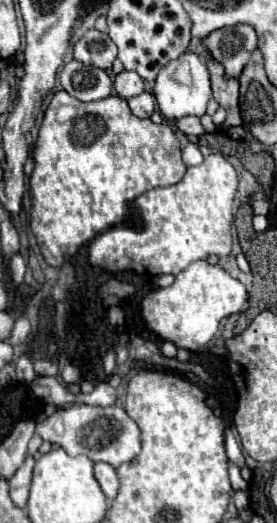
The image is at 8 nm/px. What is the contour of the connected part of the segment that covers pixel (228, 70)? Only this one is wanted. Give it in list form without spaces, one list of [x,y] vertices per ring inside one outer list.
[[[237,24],[229,28],[219,28],[203,40],[211,60],[219,62],[225,68],[223,78],[239,78],[245,64],[251,58],[251,52],[257,48],[257,34],[247,24]]]

